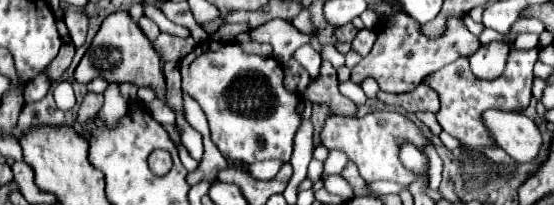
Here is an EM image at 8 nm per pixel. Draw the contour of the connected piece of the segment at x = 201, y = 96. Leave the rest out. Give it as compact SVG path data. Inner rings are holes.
M201 42L179 62L185 94L199 102L209 120L211 140L225 158L253 164L261 160L289 162L293 138L301 126L295 112L297 94L283 88L283 66L275 58L249 56L233 42ZM257 138L265 140L261 148Z

